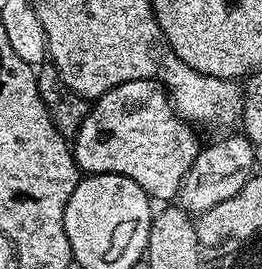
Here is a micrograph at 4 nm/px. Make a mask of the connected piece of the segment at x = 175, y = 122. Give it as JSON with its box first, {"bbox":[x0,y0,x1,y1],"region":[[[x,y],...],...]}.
{"bbox":[72,78,199,204],"region":[[[153,78],[147,80],[127,80],[115,88],[106,90],[100,98],[90,105],[89,115],[83,120],[72,139],[73,159],[77,161],[78,170],[86,175],[118,174],[135,180],[139,188],[149,195],[150,199],[169,204],[178,197],[188,170],[195,164],[199,151],[197,144],[198,131],[186,122],[173,108],[169,91]]]}

